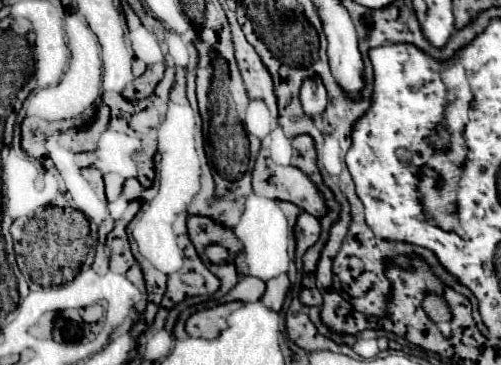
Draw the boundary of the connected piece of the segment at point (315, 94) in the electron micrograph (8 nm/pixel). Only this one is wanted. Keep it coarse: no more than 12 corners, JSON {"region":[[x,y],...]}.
{"region":[[306,78],[300,102],[308,116],[326,108],[326,88],[320,78]]}

